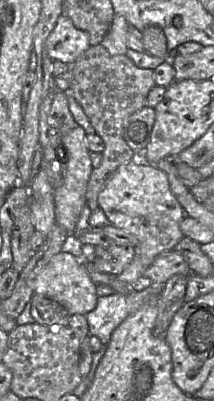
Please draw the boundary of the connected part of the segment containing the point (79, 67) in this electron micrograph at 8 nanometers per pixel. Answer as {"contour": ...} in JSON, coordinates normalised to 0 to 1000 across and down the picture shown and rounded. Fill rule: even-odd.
{"contour":[[[472,110],[421,115],[336,162],[341,185],[332,204],[332,227],[350,247],[383,264],[397,284],[416,294],[430,314],[486,354],[481,399],[463,416],[435,419],[411,454],[402,479],[402,511],[444,526],[463,519],[458,486],[486,466],[505,444],[565,411],[617,401],[645,389],[589,357],[575,344],[579,302],[626,279],[678,267],[678,254],[696,227],[729,214],[720,200],[720,177],[687,170],[650,170],[589,135],[519,137]]]}

